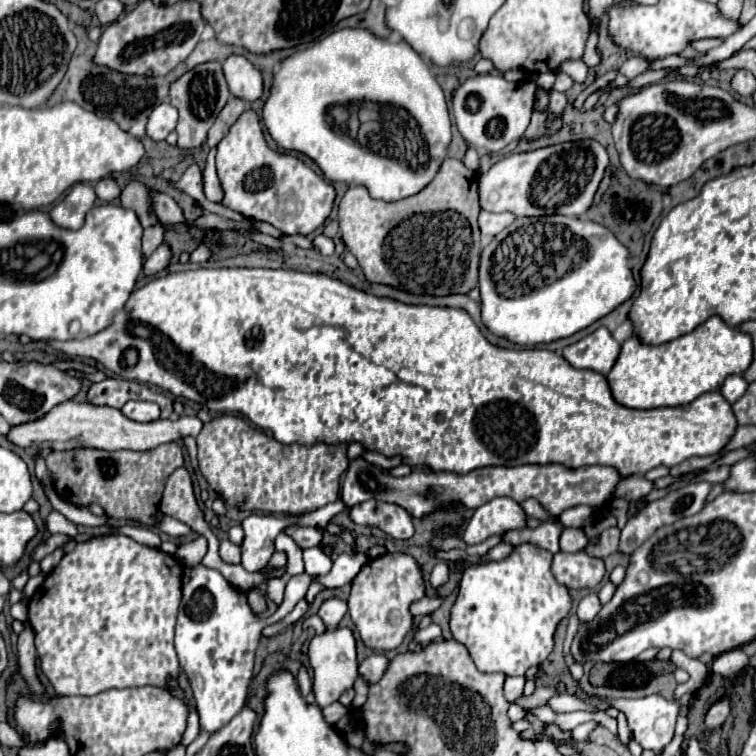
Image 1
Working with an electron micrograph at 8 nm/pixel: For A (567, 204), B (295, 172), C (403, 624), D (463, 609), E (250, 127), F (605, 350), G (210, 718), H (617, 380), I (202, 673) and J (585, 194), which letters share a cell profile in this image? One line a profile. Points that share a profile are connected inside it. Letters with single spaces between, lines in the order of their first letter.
A J
B E
C
D
F
G I
H

